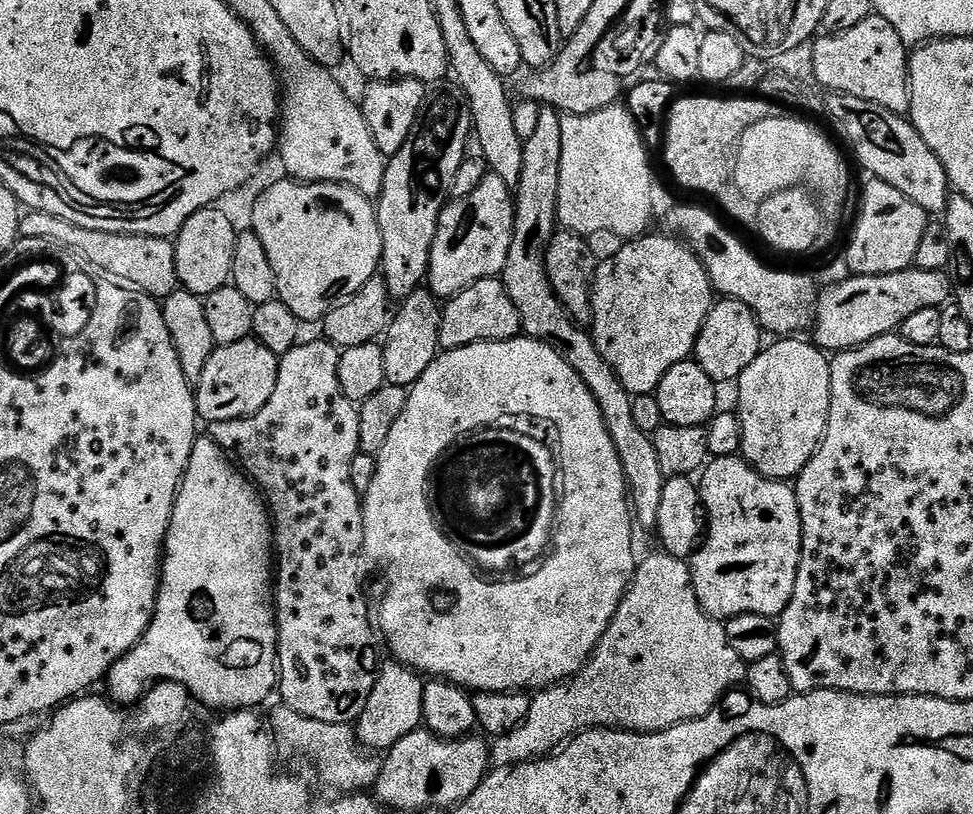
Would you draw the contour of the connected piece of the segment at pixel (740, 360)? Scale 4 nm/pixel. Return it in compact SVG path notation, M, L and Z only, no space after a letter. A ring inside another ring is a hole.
M717 299L712 309L708 311L706 322L696 339L694 359L714 381L739 381L746 366L750 366L750 362L754 362L756 355L762 350L760 336L762 337L760 322L750 310L750 306L737 300Z

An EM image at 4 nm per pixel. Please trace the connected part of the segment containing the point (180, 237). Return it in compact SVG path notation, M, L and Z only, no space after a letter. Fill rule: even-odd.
M220 206L203 208L198 210L182 226L182 230L174 237L176 253L174 254L174 266L176 267L176 283L181 289L201 298L214 294L214 290L222 290L229 287L234 270L234 250L236 249L236 237L238 228L232 225L232 220L220 209Z

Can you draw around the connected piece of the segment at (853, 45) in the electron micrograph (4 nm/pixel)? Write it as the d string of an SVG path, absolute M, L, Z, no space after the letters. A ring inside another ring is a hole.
M873 14L866 18L866 22L858 22L858 26L853 26L851 30L821 35L811 47L811 75L822 87L828 88L829 93L850 94L901 114L911 109L912 99L908 89L910 52L890 22Z

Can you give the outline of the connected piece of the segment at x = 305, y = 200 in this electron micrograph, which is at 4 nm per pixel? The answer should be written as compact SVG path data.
M283 178L272 184L256 200L252 208L251 231L266 246L266 258L270 258L270 270L274 270L276 295L290 306L302 322L323 321L331 308L347 300L366 282L377 275L382 254L382 234L378 230L378 218L373 201L358 190L344 184L318 184Z

